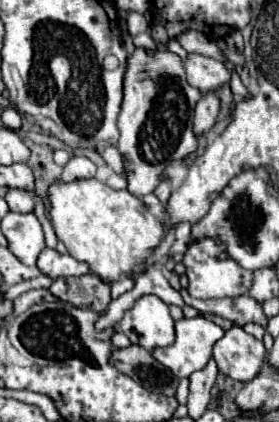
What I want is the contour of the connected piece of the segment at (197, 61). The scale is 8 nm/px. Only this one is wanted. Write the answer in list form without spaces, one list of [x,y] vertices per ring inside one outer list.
[[[190,53],[184,61],[184,67],[186,67],[188,83],[192,83],[202,93],[218,89],[220,85],[230,81],[230,73],[222,61],[200,53]]]

